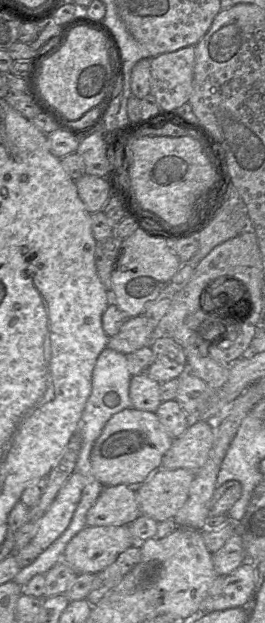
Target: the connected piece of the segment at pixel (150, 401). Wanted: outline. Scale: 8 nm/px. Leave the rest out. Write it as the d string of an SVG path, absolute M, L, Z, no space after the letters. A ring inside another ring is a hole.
M146 373L132 376L129 386L132 408L155 413L162 403L160 386L159 382Z

